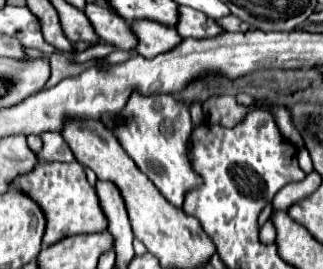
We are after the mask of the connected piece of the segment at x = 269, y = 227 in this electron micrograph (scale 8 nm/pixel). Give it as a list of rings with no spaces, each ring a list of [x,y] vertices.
[[[271,218],[267,220],[267,222],[260,229],[260,241],[263,244],[271,244],[276,239],[276,230],[272,223]]]

